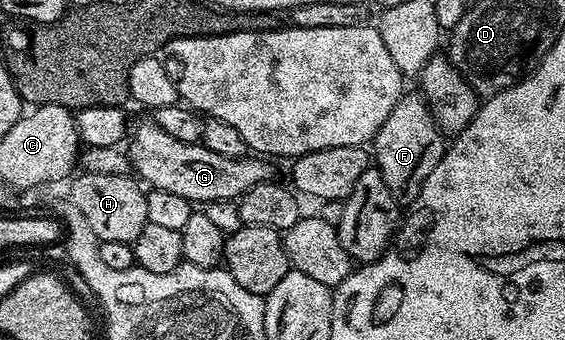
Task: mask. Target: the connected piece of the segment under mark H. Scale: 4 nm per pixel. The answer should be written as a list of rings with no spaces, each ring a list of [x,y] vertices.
[[[81,172],[69,184],[69,194],[73,197],[70,198],[71,204],[75,208],[79,208],[79,212],[83,212],[83,216],[87,219],[87,224],[91,224],[91,232],[95,232],[98,242],[119,240],[132,244],[139,236],[139,232],[143,232],[143,228],[149,223],[146,191],[136,177],[129,174],[103,176],[102,174]]]

